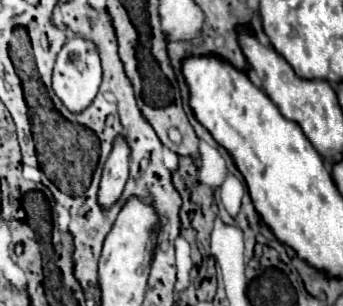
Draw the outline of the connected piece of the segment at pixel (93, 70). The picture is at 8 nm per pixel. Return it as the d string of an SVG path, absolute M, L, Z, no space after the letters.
M72 36L68 38L68 42L64 44L64 48L60 50L58 58L56 58L56 66L54 66L54 76L52 76L52 88L56 92L56 96L62 100L62 104L72 112L72 114L80 114L82 110L86 110L100 86L102 80L102 68L100 68L100 60L96 54L96 46L92 46L92 42L82 40L80 36Z

